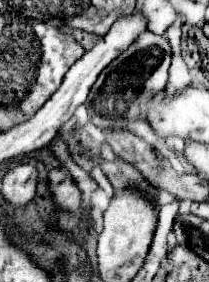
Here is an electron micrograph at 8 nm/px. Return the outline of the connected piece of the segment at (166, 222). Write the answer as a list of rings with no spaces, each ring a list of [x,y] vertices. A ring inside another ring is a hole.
[[[174,199],[172,203],[166,203],[166,205],[160,207],[160,211],[158,211],[158,227],[156,227],[156,233],[154,233],[154,245],[156,247],[166,247],[164,239],[172,229],[172,221],[174,221],[178,209],[180,209],[178,199]]]

